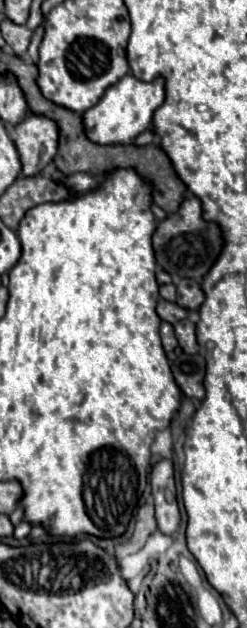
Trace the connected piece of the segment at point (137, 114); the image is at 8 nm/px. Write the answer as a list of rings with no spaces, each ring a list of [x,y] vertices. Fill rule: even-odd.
[[[126,74],[102,94],[98,104],[84,112],[84,126],[88,130],[88,138],[92,138],[94,142],[134,142],[140,132],[150,128],[152,116],[162,102],[164,78],[142,82],[132,74]]]

